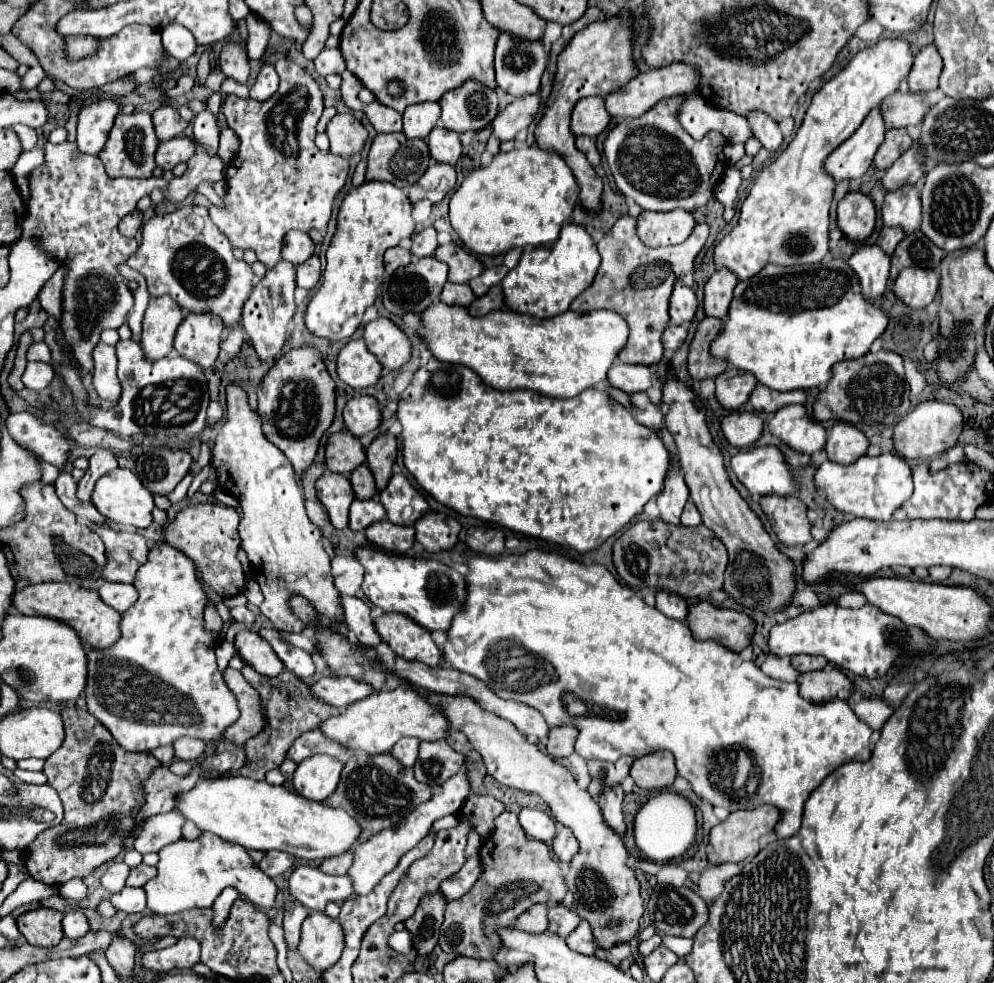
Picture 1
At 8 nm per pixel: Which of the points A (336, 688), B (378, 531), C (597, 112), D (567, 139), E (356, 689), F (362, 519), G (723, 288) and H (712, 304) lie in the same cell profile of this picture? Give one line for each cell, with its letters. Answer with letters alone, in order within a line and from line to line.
A E
B
C
D
F
G H

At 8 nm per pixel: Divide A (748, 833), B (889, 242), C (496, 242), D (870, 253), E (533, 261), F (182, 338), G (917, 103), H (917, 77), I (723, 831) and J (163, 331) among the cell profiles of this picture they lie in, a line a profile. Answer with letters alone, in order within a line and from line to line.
A I
B
C
D
E
F
G
H
J

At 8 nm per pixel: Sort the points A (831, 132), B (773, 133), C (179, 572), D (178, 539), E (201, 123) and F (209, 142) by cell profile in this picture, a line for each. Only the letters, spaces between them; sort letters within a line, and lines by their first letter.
A
B
C
D
E F

